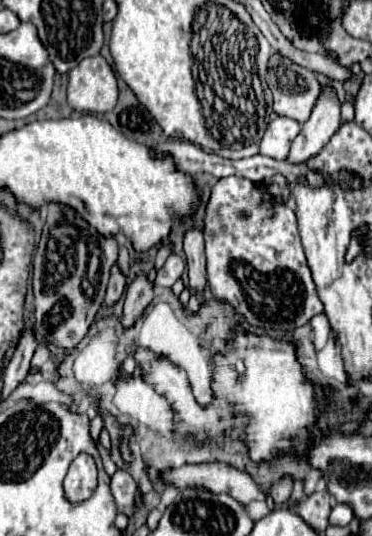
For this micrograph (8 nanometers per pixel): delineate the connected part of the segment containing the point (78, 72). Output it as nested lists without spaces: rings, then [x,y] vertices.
[[[102,55],[80,61],[68,77],[68,105],[78,113],[108,113],[116,107],[118,85]]]

